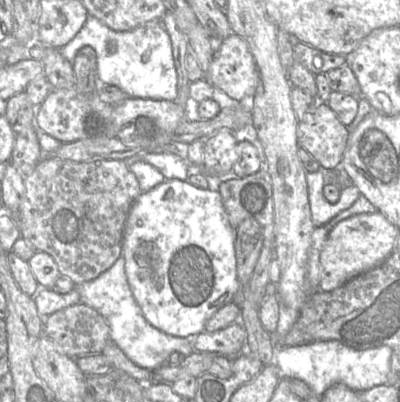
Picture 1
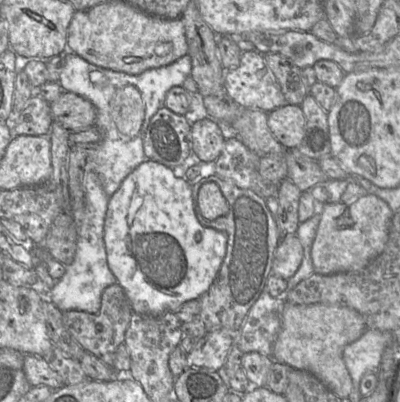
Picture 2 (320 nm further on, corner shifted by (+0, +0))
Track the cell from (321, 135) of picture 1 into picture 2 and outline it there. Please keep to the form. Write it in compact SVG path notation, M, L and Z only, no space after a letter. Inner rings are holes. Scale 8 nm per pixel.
M284 105L268 113L268 127L287 149L297 148L306 133L306 118L300 105Z

